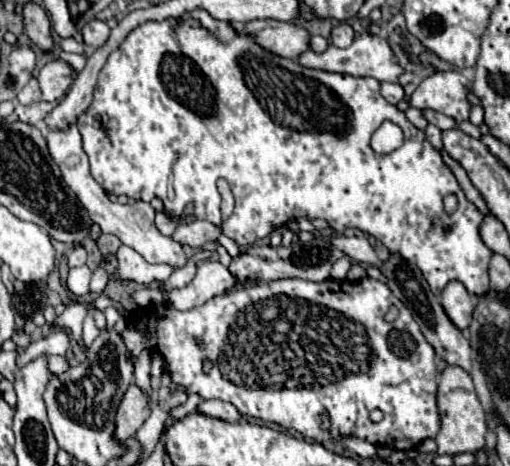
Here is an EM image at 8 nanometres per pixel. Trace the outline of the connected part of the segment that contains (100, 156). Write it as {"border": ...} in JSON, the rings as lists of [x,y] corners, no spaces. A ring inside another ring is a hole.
{"border":[[[180,20],[172,28],[170,28],[170,22],[148,22],[148,24],[142,24],[136,30],[132,30],[130,36],[122,42],[122,46],[110,54],[108,62],[104,64],[104,68],[98,76],[92,104],[88,106],[88,110],[84,114],[78,116],[78,130],[84,140],[84,152],[90,158],[90,174],[104,188],[106,194],[114,194],[114,196],[124,194],[128,198],[144,200],[144,202],[150,202],[156,196],[164,202],[164,212],[172,220],[180,220],[184,216],[186,204],[192,204],[194,206],[192,216],[196,220],[206,220],[206,222],[216,224],[222,230],[222,234],[232,238],[238,246],[248,246],[260,238],[266,238],[272,230],[284,226],[292,218],[308,218],[308,220],[322,218],[336,232],[344,232],[346,228],[358,228],[362,232],[368,232],[374,238],[378,238],[392,254],[398,254],[402,260],[416,264],[416,268],[420,268],[422,276],[428,280],[434,296],[440,296],[444,286],[452,280],[460,280],[468,288],[470,294],[481,296],[489,291],[488,262],[494,252],[484,244],[484,240],[480,236],[480,224],[484,220],[484,214],[470,200],[466,200],[462,188],[458,186],[458,180],[454,178],[450,168],[442,162],[440,154],[430,146],[424,132],[418,130],[406,118],[406,114],[400,112],[396,106],[386,104],[386,100],[380,96],[378,80],[354,78],[350,74],[334,74],[334,72],[324,72],[324,70],[304,68],[304,66],[296,64],[294,60],[288,60],[288,58],[282,58],[276,54],[268,54],[266,50],[256,46],[250,36],[234,36],[230,40],[230,44],[222,44],[216,36],[212,36],[208,30],[204,30],[196,20]],[[184,56],[188,56],[186,60],[188,60],[188,64],[192,64],[190,68],[184,68]],[[382,120],[392,120],[394,124],[398,124],[402,128],[404,144],[390,154],[378,156],[370,148],[370,136],[382,124]],[[218,178],[228,180],[234,200],[236,200],[234,212],[226,220],[220,214],[220,194],[216,188]],[[448,194],[454,194],[458,198],[458,208],[452,214],[448,214],[444,210],[444,198]],[[444,226],[450,226],[448,234],[444,234]]]}

